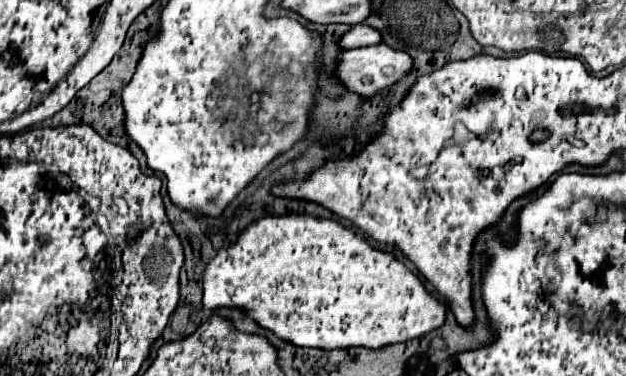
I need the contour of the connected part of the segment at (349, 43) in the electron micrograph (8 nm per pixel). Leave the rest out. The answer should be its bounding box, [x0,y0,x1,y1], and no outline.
[341,25,383,49]

